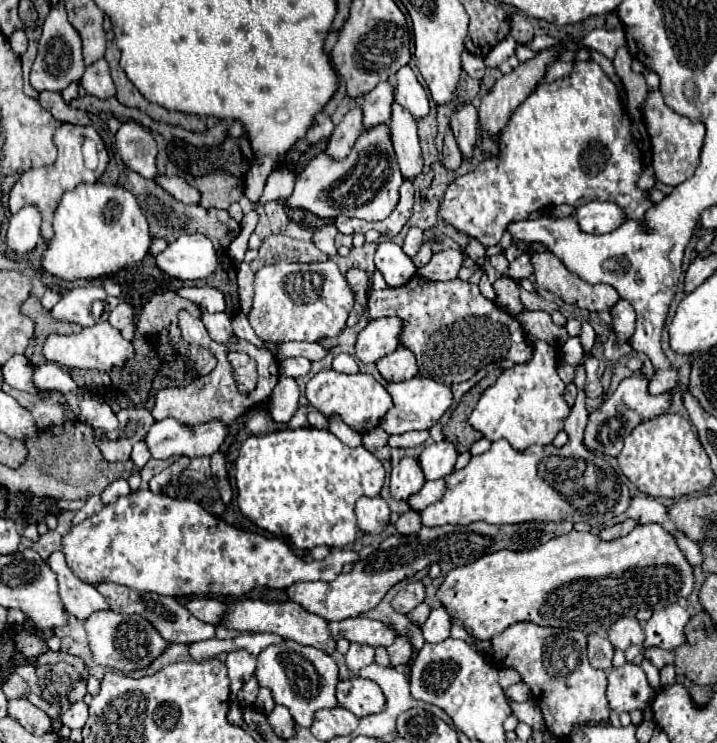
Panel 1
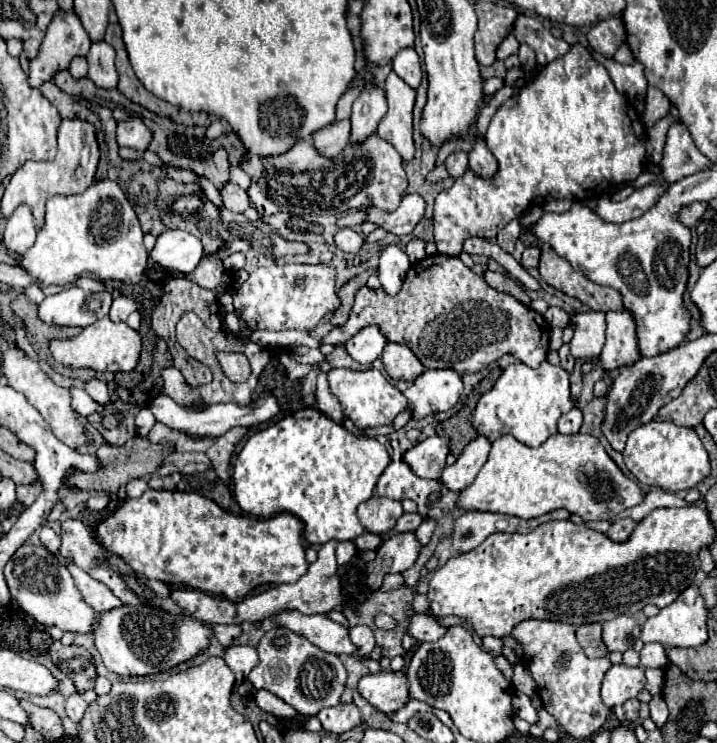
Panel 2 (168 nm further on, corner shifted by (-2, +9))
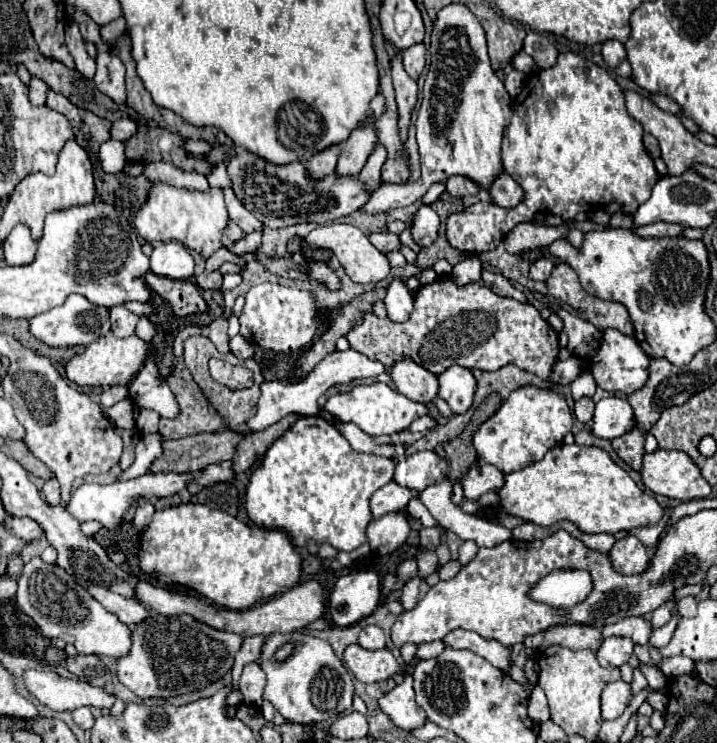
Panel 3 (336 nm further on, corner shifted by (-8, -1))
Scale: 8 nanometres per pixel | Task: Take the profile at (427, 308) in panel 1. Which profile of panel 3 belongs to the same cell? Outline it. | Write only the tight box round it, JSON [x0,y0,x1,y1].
[346,277,560,379]

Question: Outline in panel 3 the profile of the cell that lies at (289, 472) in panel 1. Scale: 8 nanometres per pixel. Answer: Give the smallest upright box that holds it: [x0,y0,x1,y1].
[246,417,394,551]

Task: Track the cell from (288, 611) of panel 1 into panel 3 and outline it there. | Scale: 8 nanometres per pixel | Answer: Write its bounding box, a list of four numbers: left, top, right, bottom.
[344,645,400,683]

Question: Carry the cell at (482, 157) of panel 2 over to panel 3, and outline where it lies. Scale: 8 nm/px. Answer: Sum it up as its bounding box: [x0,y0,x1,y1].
[490,173,524,209]

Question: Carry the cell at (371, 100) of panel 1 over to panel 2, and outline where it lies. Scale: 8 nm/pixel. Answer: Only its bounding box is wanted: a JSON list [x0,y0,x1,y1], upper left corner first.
[350,85,388,141]

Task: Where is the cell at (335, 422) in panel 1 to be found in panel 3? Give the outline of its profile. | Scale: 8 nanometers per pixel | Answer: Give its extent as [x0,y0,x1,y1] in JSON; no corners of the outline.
[410,415,438,433]

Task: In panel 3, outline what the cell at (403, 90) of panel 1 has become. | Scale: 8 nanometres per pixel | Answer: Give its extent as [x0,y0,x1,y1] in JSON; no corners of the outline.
[402,43,426,79]

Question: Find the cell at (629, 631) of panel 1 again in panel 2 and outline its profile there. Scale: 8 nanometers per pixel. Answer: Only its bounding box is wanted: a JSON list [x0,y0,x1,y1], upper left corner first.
[602,615,640,653]

